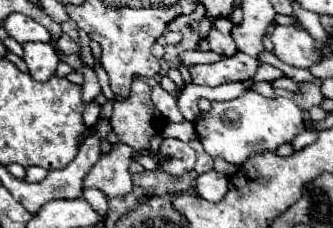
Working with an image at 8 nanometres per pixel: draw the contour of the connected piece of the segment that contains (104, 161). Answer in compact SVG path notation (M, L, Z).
M118 143L108 155L100 155L98 165L94 165L84 177L84 189L100 189L108 199L124 197L126 193L130 193L132 179L128 165L136 153L138 151L130 149L128 145Z

